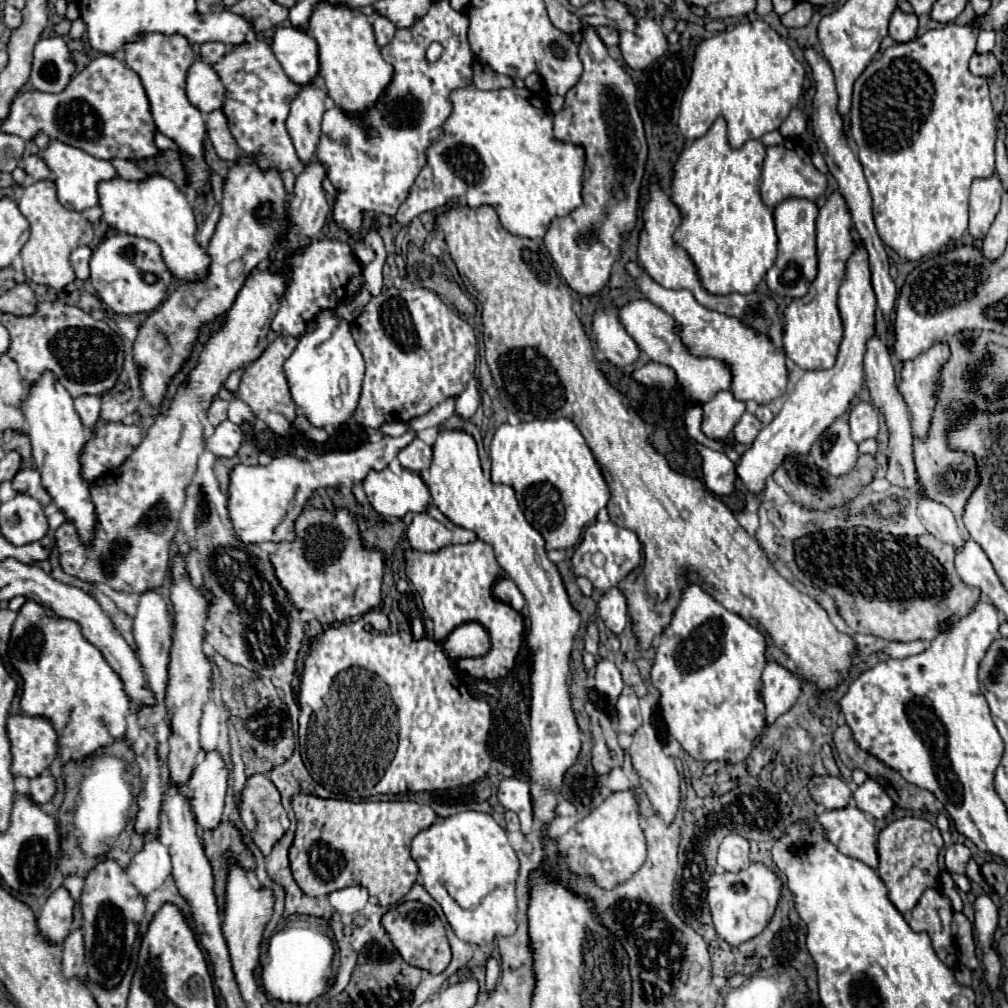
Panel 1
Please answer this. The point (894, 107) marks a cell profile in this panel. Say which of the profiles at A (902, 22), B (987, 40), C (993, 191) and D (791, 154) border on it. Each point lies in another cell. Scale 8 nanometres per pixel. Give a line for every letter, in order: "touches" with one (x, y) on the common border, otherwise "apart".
A: touches (906, 41)
B: touches (976, 40)
C: touches (969, 195)
D: apart

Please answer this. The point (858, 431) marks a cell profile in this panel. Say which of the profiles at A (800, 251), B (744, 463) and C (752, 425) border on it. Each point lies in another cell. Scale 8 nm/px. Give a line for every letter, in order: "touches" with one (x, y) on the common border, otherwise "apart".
A: apart
B: touches (851, 406)
C: apart

